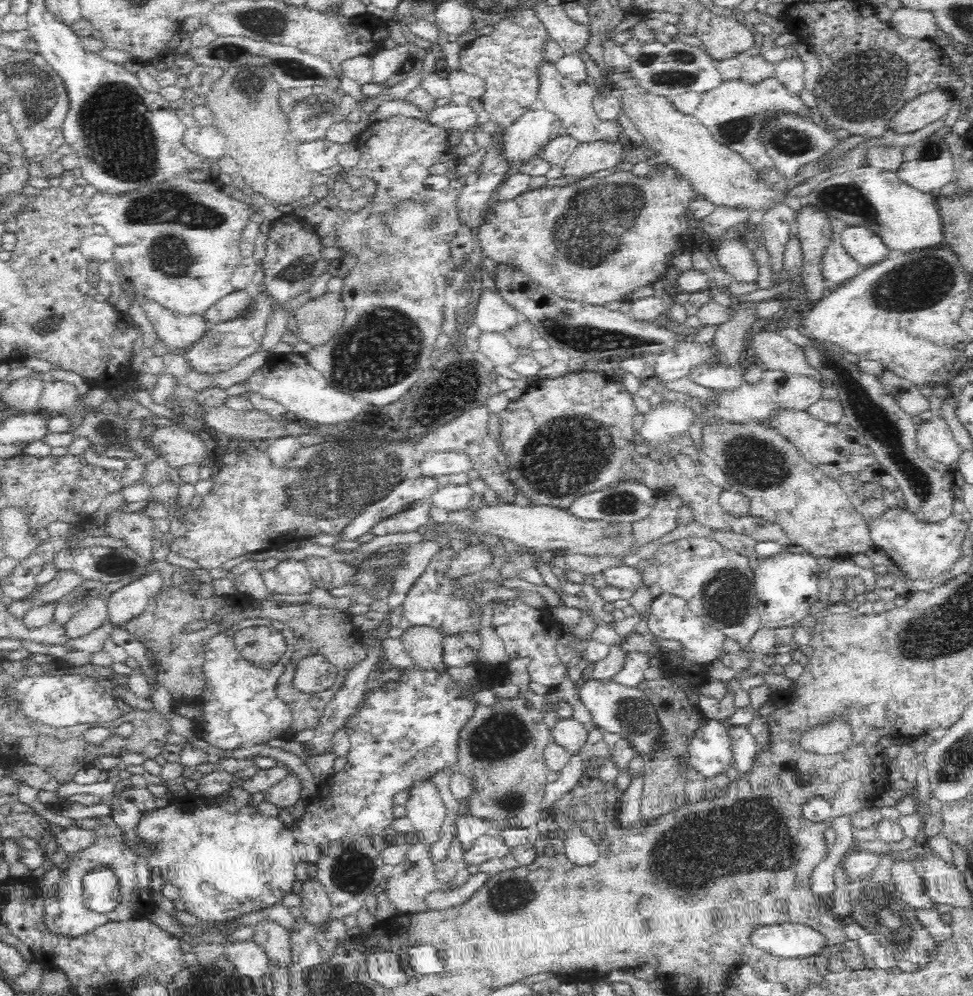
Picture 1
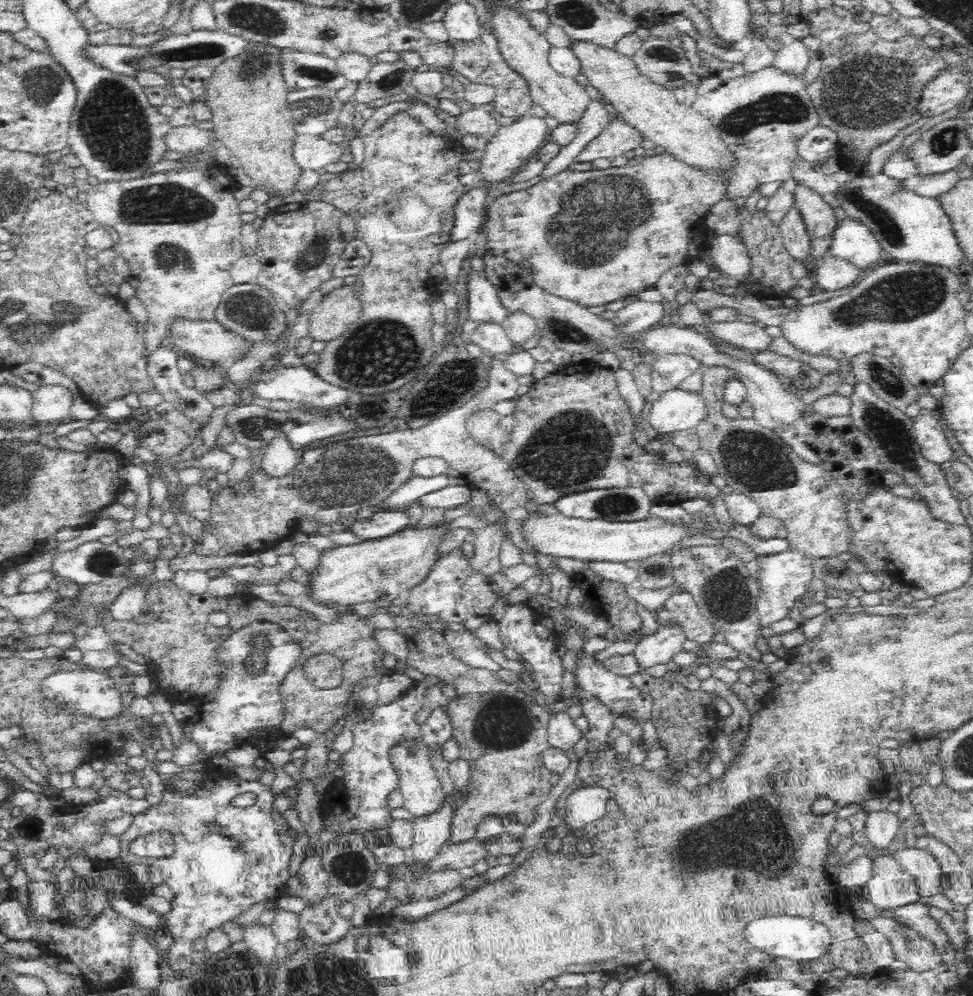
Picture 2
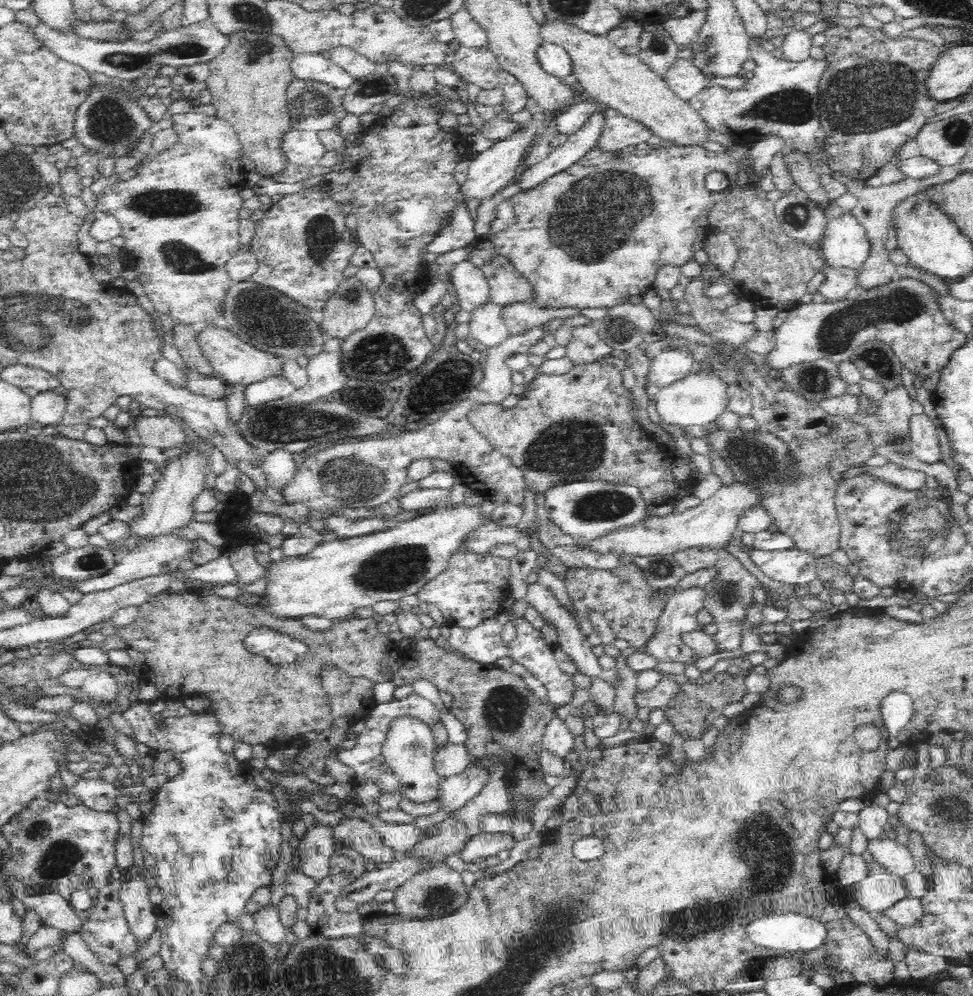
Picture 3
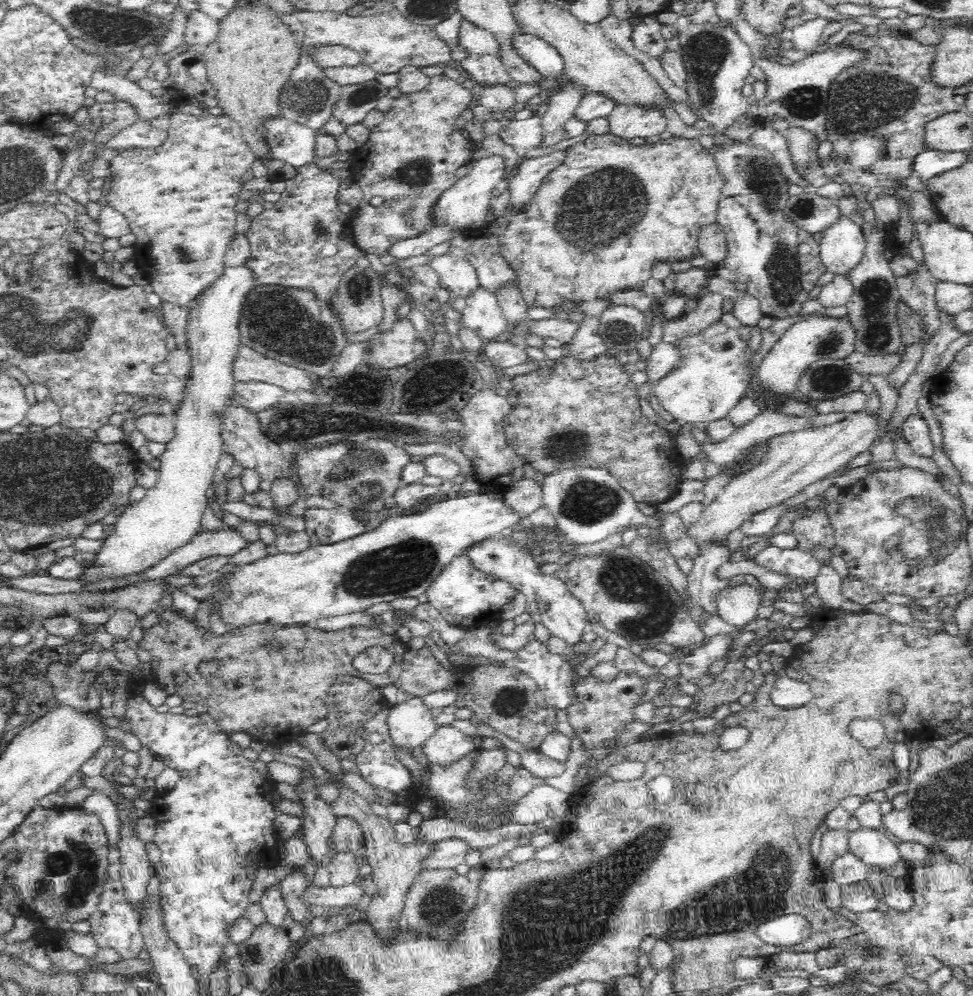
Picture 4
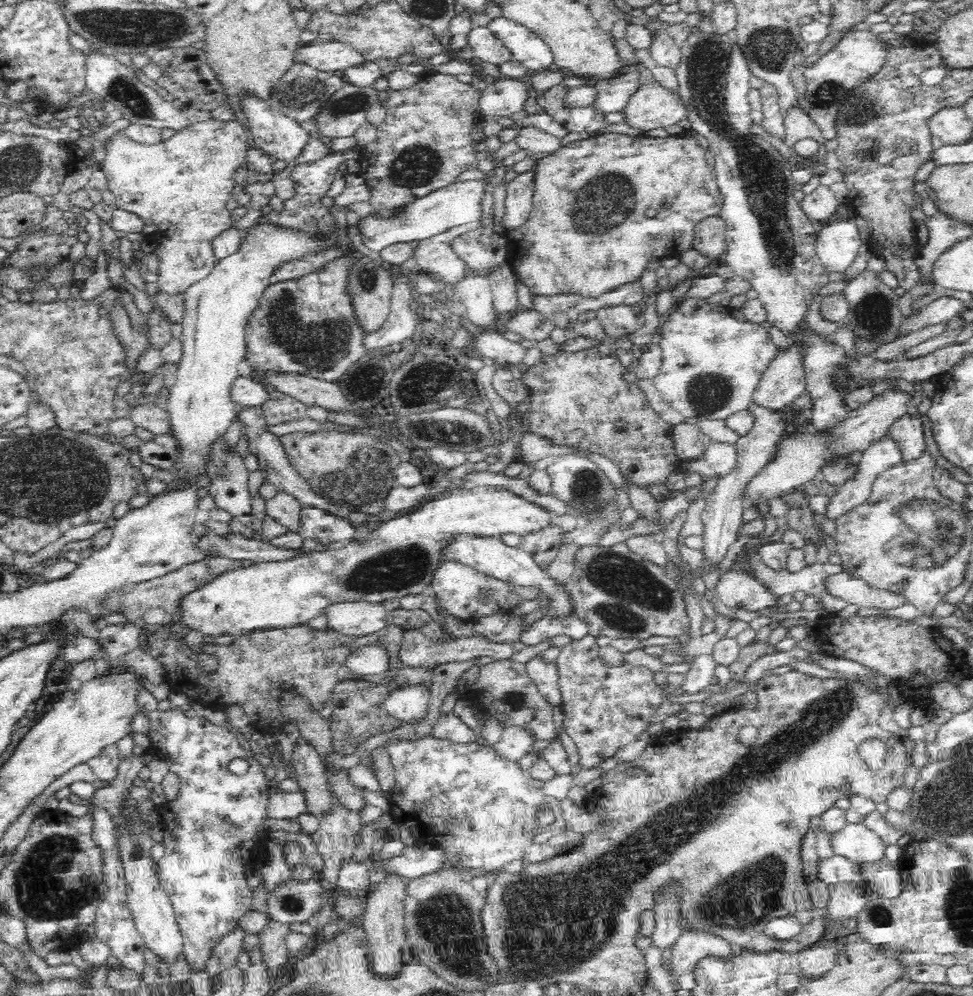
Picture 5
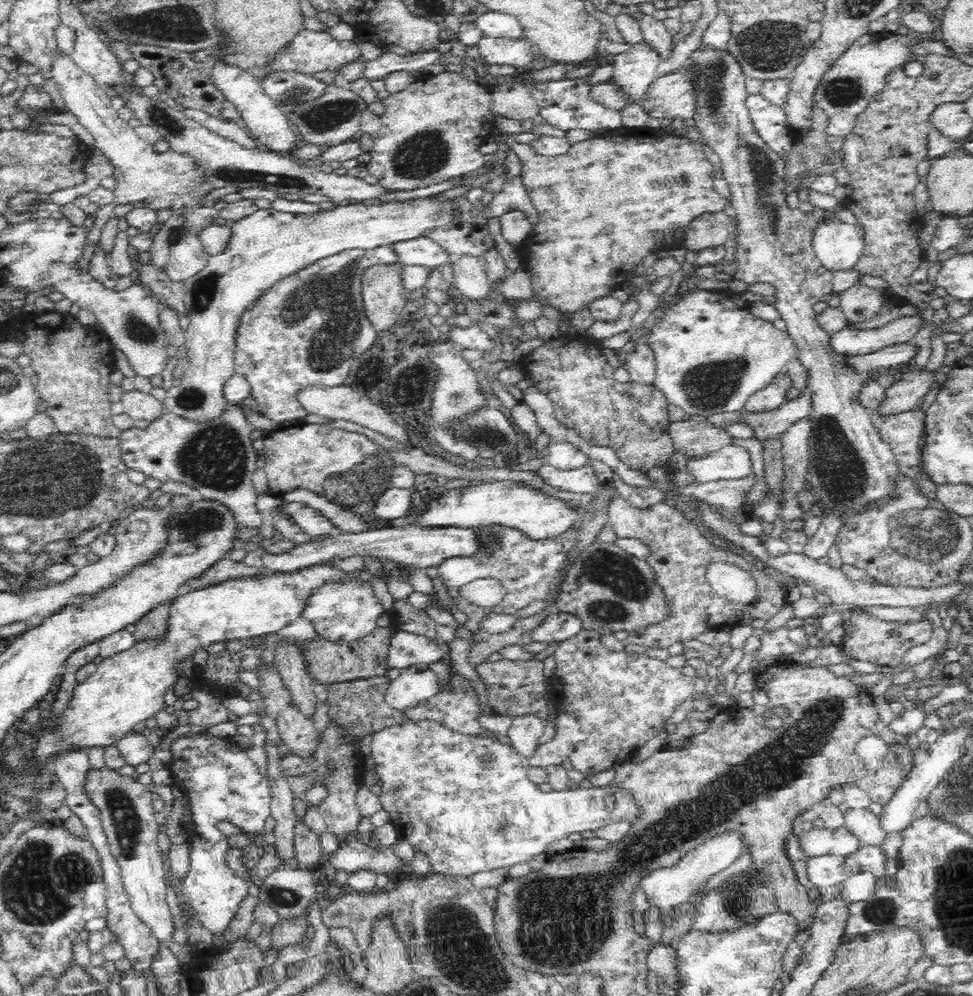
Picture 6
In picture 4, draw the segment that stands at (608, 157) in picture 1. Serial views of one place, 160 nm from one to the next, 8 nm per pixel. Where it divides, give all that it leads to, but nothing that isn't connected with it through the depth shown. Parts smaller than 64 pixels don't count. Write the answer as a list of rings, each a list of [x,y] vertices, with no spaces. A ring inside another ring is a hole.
[[[639,106],[615,107],[607,116],[608,133],[622,140],[648,138],[664,132],[667,127],[666,117],[659,109],[646,109]]]

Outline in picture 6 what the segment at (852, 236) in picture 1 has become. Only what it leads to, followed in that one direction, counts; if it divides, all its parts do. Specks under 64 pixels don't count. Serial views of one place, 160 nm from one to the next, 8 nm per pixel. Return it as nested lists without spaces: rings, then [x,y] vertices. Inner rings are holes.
[[[826,219],[819,222],[812,246],[824,268],[832,272],[844,271],[857,266],[865,239],[858,226]]]

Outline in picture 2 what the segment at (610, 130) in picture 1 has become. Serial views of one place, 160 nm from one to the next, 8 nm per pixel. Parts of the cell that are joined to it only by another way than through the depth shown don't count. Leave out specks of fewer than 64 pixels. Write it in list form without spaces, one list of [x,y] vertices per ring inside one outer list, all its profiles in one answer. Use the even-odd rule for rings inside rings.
[[[497,6],[488,22],[491,32],[498,37],[498,50],[514,70],[528,81],[533,104],[538,104],[548,116],[556,118],[559,124],[580,126],[582,116],[592,101],[586,88],[575,78],[562,76],[550,65],[551,45],[543,34],[538,34],[518,13],[515,6]]]

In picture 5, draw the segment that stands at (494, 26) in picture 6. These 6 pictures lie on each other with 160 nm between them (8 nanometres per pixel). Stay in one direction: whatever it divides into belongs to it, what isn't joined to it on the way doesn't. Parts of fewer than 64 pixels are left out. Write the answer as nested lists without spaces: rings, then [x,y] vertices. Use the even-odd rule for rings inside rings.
[[[496,17],[487,24],[504,43],[511,55],[531,73],[548,71],[554,64],[554,53],[537,33],[506,17]]]

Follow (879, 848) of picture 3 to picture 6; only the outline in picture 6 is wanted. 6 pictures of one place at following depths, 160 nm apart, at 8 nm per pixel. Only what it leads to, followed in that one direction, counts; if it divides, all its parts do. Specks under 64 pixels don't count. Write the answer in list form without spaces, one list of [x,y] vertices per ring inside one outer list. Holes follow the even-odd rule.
[[[797,825],[793,827],[793,832],[800,835],[802,847],[806,854],[811,857],[820,855],[832,856],[852,856],[856,854],[864,844],[860,837],[848,831],[848,827],[837,829],[812,828],[806,832],[799,832]]]

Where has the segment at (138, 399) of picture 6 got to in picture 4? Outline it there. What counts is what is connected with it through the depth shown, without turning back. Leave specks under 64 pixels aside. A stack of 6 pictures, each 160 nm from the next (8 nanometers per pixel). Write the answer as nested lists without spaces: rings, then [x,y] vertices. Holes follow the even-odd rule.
[[[147,413],[136,418],[135,428],[147,441],[156,442],[156,444],[168,444],[176,436],[174,416]]]

